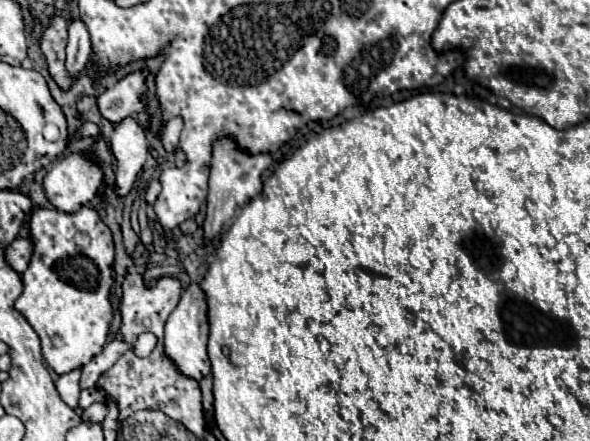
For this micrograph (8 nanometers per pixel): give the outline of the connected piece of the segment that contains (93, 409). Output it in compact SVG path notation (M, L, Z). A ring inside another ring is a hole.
M93 403L91 407L87 407L87 409L83 411L81 419L83 419L83 421L95 421L95 423L101 423L101 421L105 419L105 415L107 415L105 403Z

